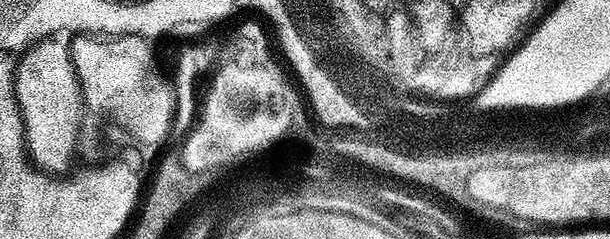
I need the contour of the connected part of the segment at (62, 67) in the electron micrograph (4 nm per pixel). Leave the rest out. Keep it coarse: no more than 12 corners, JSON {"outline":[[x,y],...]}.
{"outline":[[64,36],[16,70],[27,155],[64,176],[81,141],[83,92]]}

